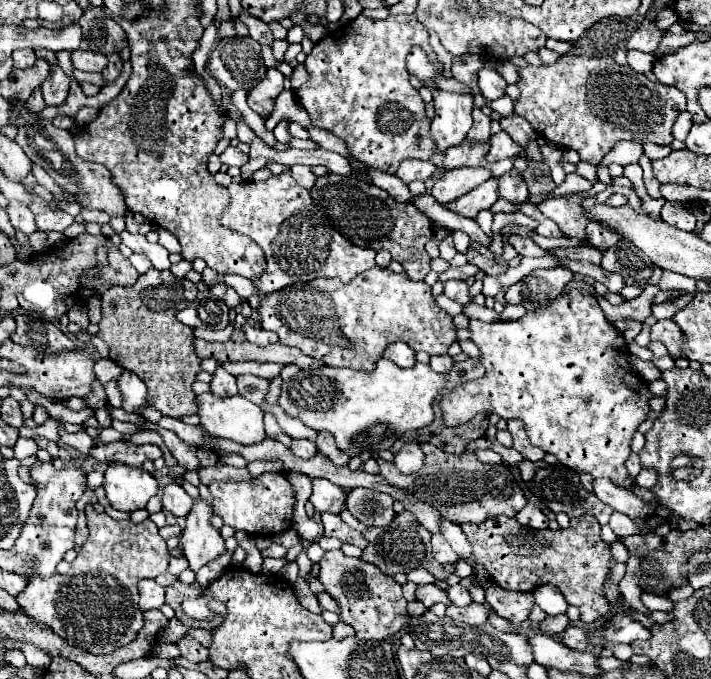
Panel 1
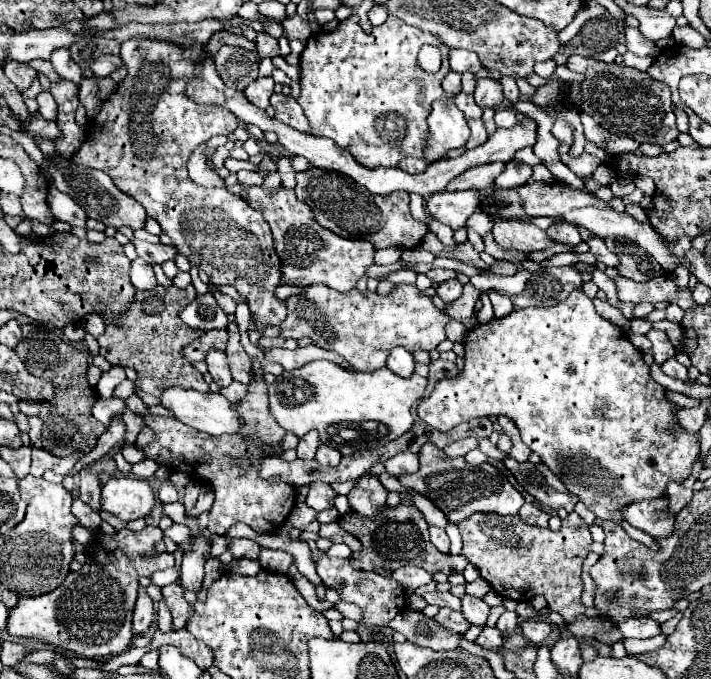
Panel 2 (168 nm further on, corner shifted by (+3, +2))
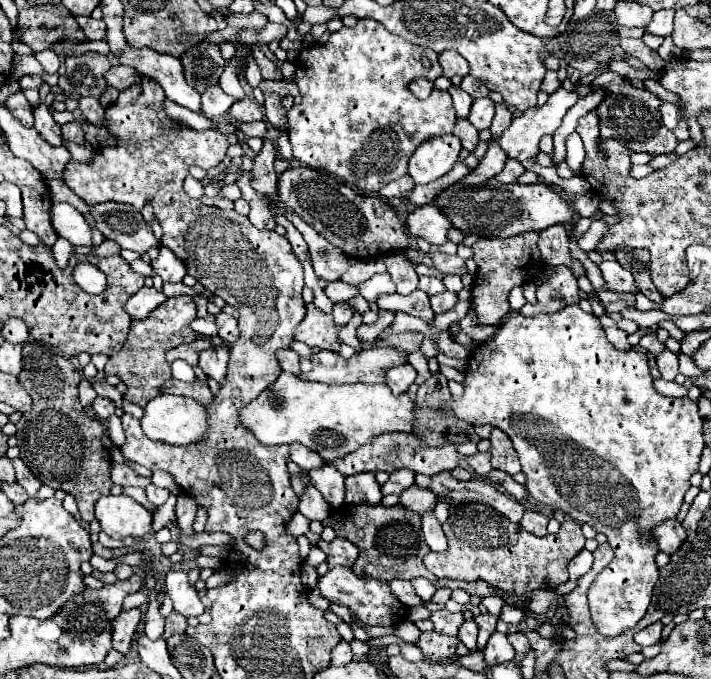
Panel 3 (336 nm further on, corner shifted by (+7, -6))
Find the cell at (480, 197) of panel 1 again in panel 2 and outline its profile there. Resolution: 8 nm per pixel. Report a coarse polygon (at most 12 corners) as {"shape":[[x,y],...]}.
{"shape":[[441,192],[427,212],[459,230],[481,206],[481,192]]}

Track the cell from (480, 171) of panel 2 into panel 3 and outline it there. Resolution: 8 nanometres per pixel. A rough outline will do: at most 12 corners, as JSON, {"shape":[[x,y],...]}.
{"shape":[[489,140],[479,166],[467,174],[467,186],[497,176],[507,162],[497,140]]}

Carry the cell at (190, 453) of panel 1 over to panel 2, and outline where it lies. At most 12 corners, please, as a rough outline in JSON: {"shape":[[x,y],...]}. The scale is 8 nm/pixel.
{"shape":[[99,398],[93,416],[108,428],[111,418],[127,410],[125,400]]}

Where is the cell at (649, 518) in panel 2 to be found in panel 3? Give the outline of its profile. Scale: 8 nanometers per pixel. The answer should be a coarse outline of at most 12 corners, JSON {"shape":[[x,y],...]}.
{"shape":[[677,520],[663,522],[651,534],[659,550],[673,554],[685,540]]}

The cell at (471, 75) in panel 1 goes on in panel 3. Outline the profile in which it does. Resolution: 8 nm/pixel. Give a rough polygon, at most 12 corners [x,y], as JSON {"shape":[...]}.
{"shape":[[453,50],[439,54],[443,76],[467,76],[467,60]]}

